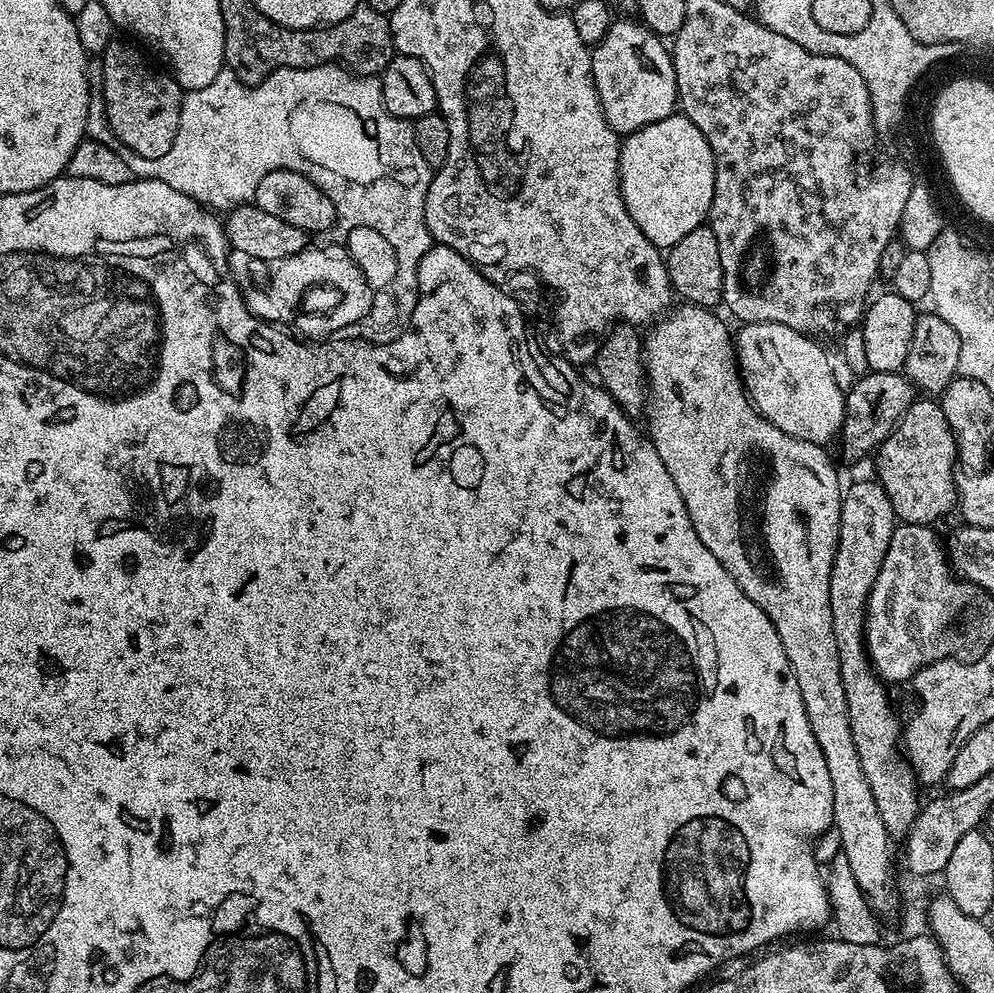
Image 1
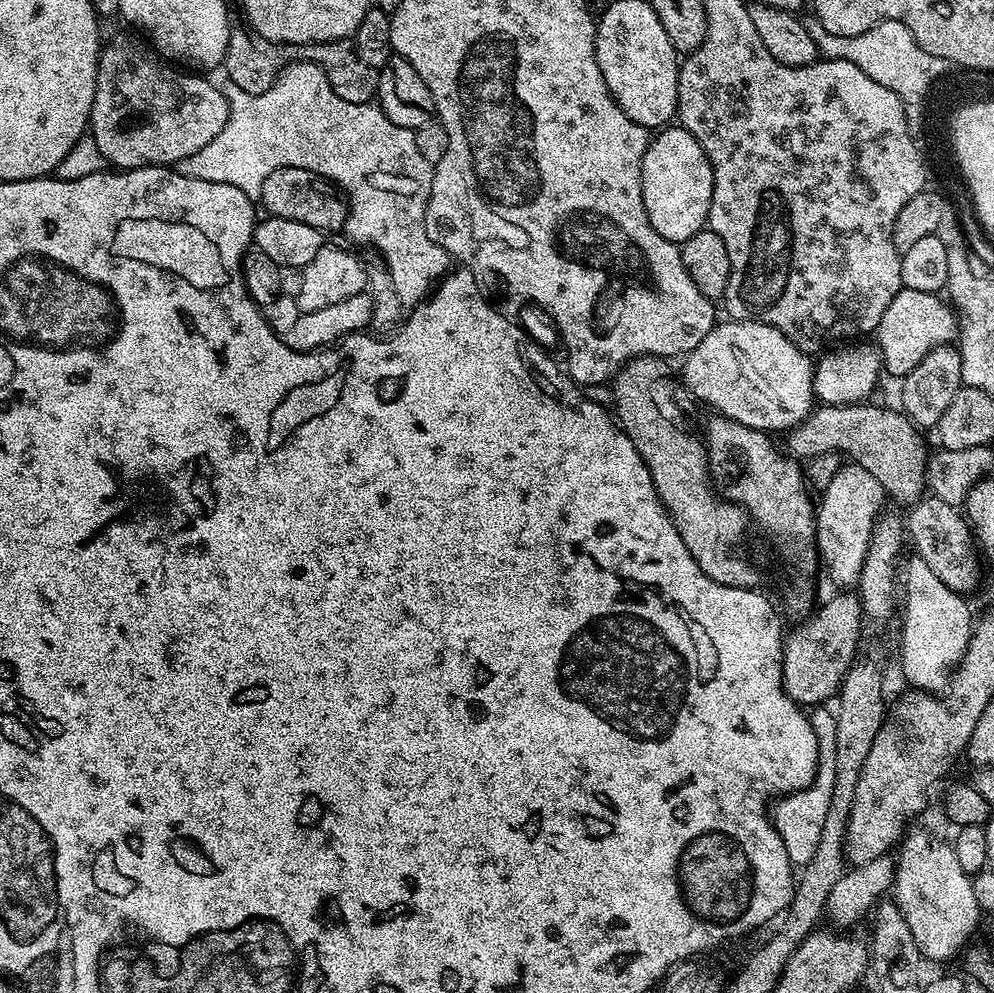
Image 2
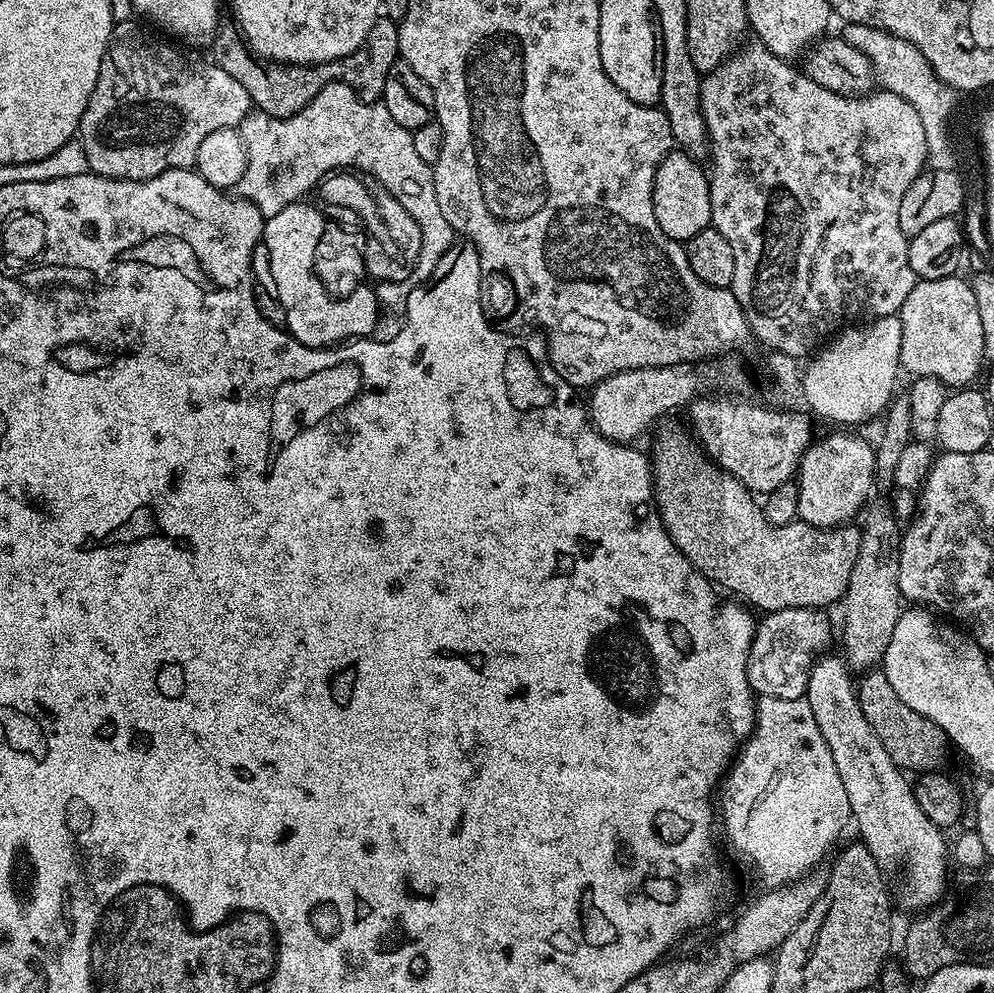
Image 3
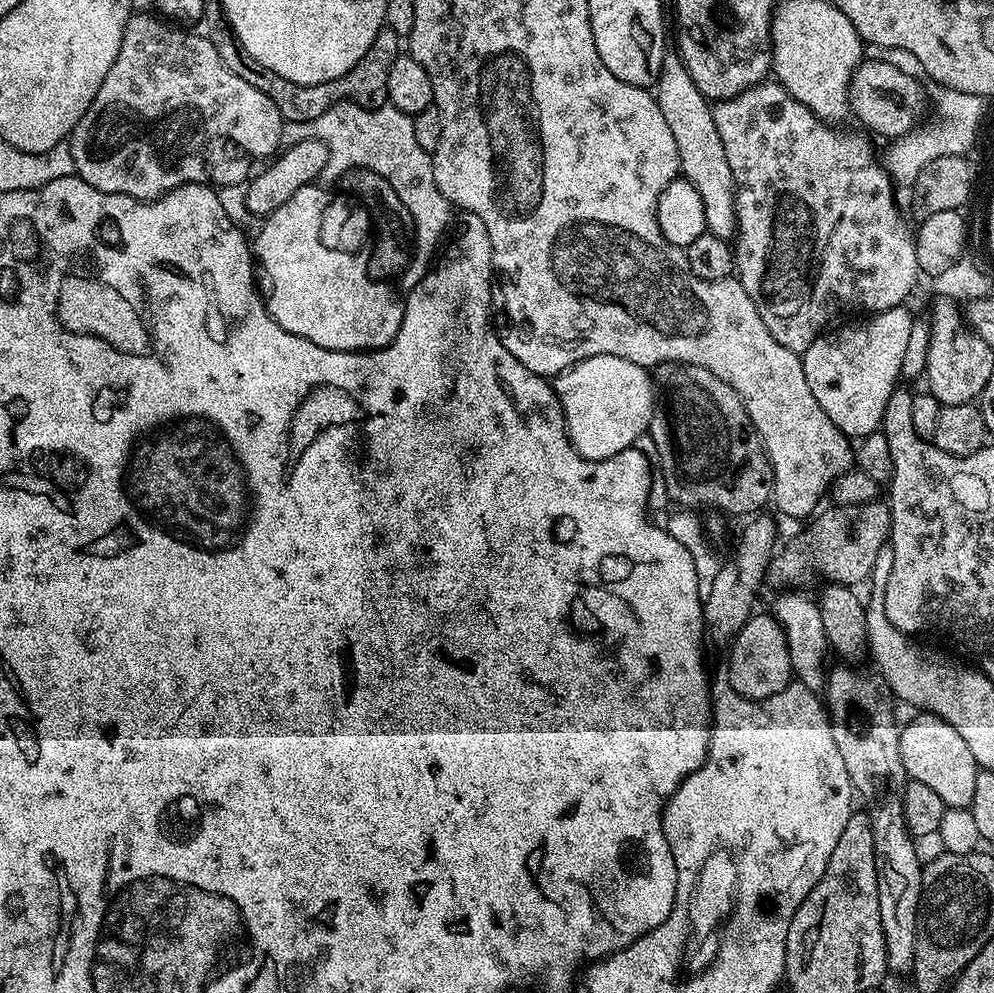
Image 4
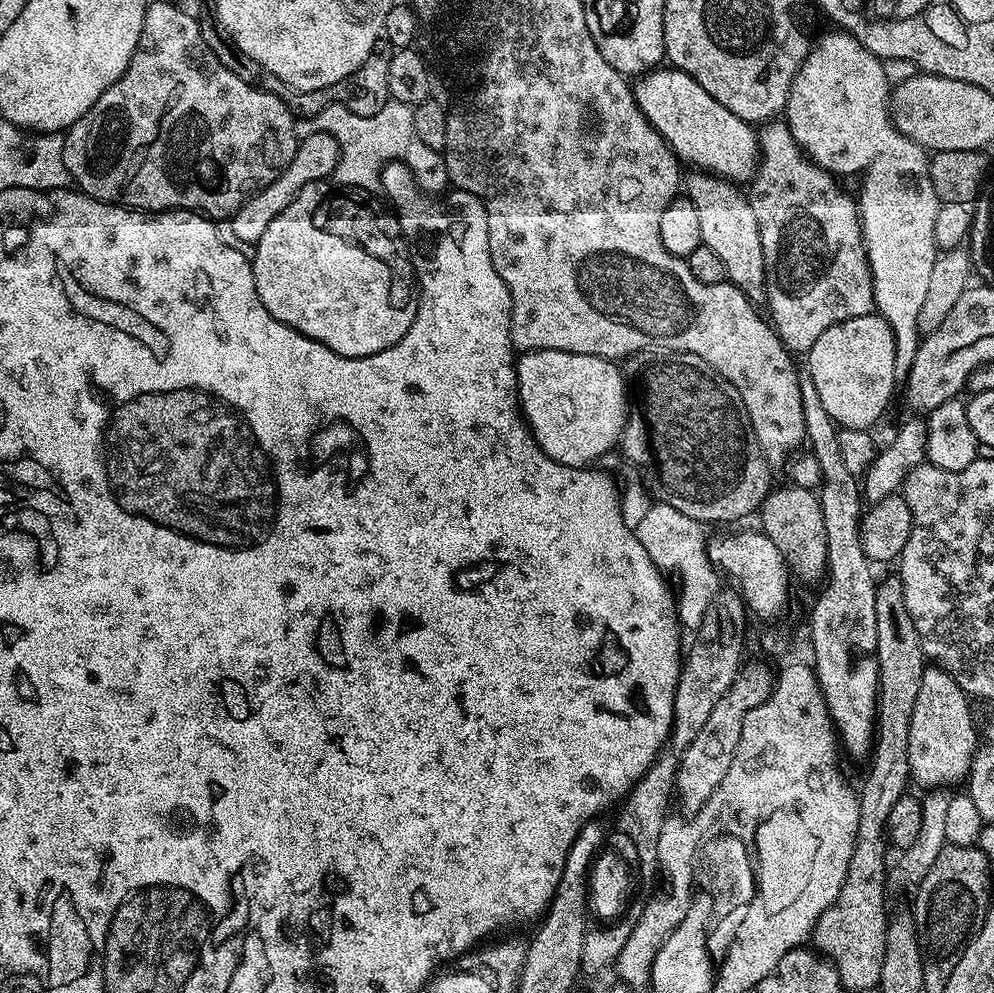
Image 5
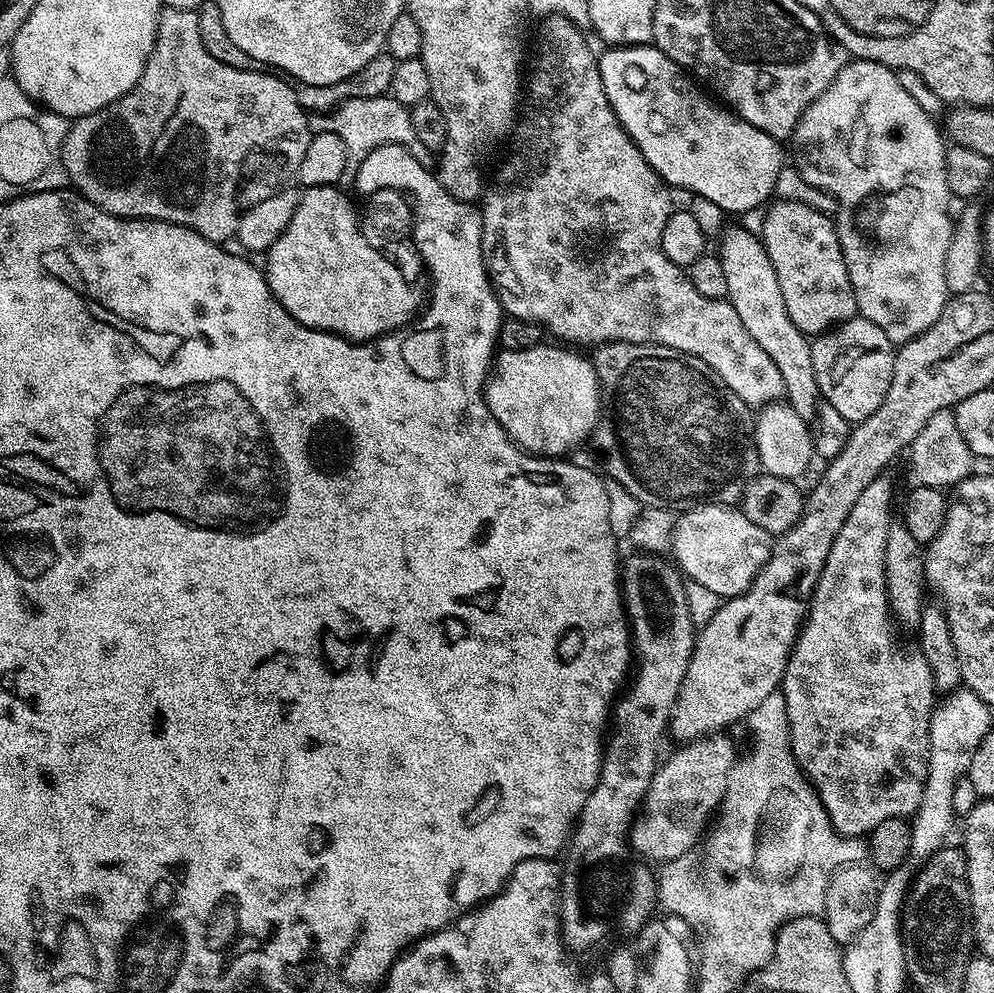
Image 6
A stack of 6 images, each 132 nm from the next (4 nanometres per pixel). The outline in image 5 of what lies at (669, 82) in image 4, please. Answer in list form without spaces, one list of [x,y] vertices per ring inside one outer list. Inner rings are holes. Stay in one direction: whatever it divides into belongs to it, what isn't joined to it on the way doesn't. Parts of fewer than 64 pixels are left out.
[[[699,170],[689,171],[686,176],[686,196],[694,202],[694,207],[698,209],[698,219],[702,230],[702,244],[710,250],[714,250],[714,255],[722,261],[722,266],[726,266],[726,281],[732,284],[753,304],[760,306],[768,299],[768,287],[766,286],[766,272],[764,270],[764,259],[762,258],[762,234],[758,230],[758,218],[754,218],[752,201],[747,195],[744,196],[739,187],[730,180],[724,180],[721,176],[714,176]]]

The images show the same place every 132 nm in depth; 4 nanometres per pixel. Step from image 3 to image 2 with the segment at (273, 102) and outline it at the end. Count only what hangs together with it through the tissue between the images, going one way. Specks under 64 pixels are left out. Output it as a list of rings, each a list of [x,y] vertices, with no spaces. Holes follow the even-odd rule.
[[[375,6],[366,18],[362,18],[354,34],[325,44],[275,44],[241,24],[231,25],[222,68],[228,71],[227,79],[231,84],[255,96],[270,90],[280,73],[292,64],[317,64],[328,75],[338,98],[355,104],[367,104],[376,96],[382,70],[388,65],[388,57],[393,55],[389,13]]]

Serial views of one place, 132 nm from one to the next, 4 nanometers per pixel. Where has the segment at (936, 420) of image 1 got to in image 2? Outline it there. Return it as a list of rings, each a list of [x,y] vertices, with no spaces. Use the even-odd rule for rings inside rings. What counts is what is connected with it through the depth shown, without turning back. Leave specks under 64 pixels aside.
[[[873,402],[859,404],[820,404],[801,424],[787,433],[787,455],[807,462],[818,454],[839,452],[846,454],[853,464],[874,474],[885,497],[911,506],[925,495],[926,474],[930,449],[924,445],[921,429],[917,428],[903,411],[879,408]],[[896,411],[896,412],[895,412]]]

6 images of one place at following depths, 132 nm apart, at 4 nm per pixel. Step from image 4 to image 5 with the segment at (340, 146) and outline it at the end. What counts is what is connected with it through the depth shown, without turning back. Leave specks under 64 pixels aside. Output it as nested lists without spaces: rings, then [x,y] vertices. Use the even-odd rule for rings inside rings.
[[[390,102],[382,106],[378,114],[359,116],[348,108],[343,108],[341,104],[332,104],[317,116],[296,120],[297,137],[303,138],[316,132],[328,132],[338,142],[340,158],[334,180],[340,184],[349,184],[352,188],[375,189],[381,168],[392,160],[400,160],[410,169],[412,177],[416,179],[416,185],[425,194],[440,194],[449,187],[444,157],[441,153],[430,150],[430,146],[426,146],[418,139],[418,134],[414,134],[414,118],[409,105]]]

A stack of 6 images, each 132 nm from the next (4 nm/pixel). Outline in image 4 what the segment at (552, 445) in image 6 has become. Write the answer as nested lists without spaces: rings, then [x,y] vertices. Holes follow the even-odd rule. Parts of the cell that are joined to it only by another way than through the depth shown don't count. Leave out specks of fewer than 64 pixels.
[[[614,354],[578,362],[555,377],[554,387],[564,407],[570,442],[587,460],[605,460],[633,447],[635,439],[647,432],[658,399],[649,369]]]

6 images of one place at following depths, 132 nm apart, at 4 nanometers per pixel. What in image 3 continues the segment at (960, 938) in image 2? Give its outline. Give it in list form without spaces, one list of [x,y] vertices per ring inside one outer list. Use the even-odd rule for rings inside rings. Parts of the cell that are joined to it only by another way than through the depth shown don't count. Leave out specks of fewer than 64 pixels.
[[[839,655],[836,656],[824,656],[821,660],[819,657],[807,669],[806,699],[810,710],[814,710],[814,722],[818,722],[818,730],[822,730],[822,738],[826,738],[830,754],[834,754],[834,766],[838,766],[838,778],[842,778],[842,786],[846,786],[846,798],[852,807],[854,828],[856,824],[860,831],[859,839],[866,850],[874,854],[877,866],[885,873],[891,874],[895,868],[904,867],[904,888],[908,891],[909,906],[920,908],[916,910],[927,910],[933,904],[939,904],[946,892],[944,883],[948,880],[950,848],[948,844],[944,845],[945,833],[934,826],[934,822],[930,822],[926,814],[922,814],[922,806],[918,806],[913,785],[907,780],[909,777],[892,761],[890,754],[886,754],[886,746],[882,746],[878,734],[870,730],[870,722],[866,722],[856,697],[853,673],[847,663]]]

